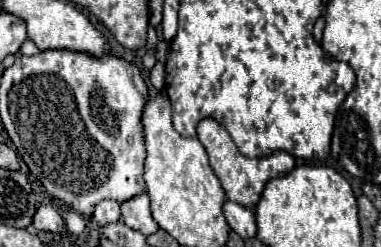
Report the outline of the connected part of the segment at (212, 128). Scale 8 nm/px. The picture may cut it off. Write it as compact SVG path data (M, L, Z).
M209 117L197 125L197 135L199 135L199 141L203 143L203 147L207 149L209 163L211 163L215 175L219 177L219 181L227 193L227 199L233 203L239 203L243 207L255 207L257 199L261 199L261 191L265 189L265 183L269 179L275 179L277 175L287 175L295 167L295 157L291 157L285 151L273 153L271 157L263 157L263 159L249 159L249 157L241 155L233 143L231 135L225 131L225 127Z

